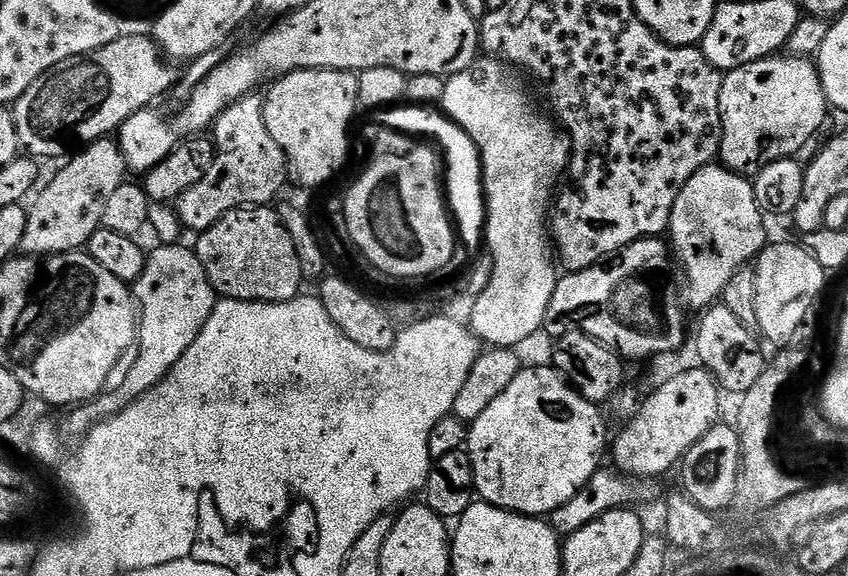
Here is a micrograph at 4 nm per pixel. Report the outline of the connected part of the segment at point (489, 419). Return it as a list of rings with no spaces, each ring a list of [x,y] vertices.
[[[545,366],[545,368],[521,367],[519,374],[514,378],[514,382],[510,382],[510,386],[506,386],[506,390],[502,390],[502,394],[498,394],[498,398],[494,398],[494,402],[490,402],[490,406],[486,406],[486,410],[482,410],[482,414],[478,414],[478,418],[471,421],[466,451],[474,470],[477,497],[485,504],[506,509],[509,514],[539,516],[541,518],[547,517],[554,510],[558,510],[558,506],[570,502],[570,498],[574,498],[574,494],[578,494],[578,490],[582,490],[582,486],[586,486],[586,482],[590,482],[592,475],[600,471],[602,467],[600,459],[603,456],[605,459],[606,449],[609,447],[610,432],[608,436],[608,428],[604,425],[604,416],[600,412],[603,411],[597,405],[592,404],[586,398],[582,398],[582,394],[575,392],[555,368],[551,366]]]

